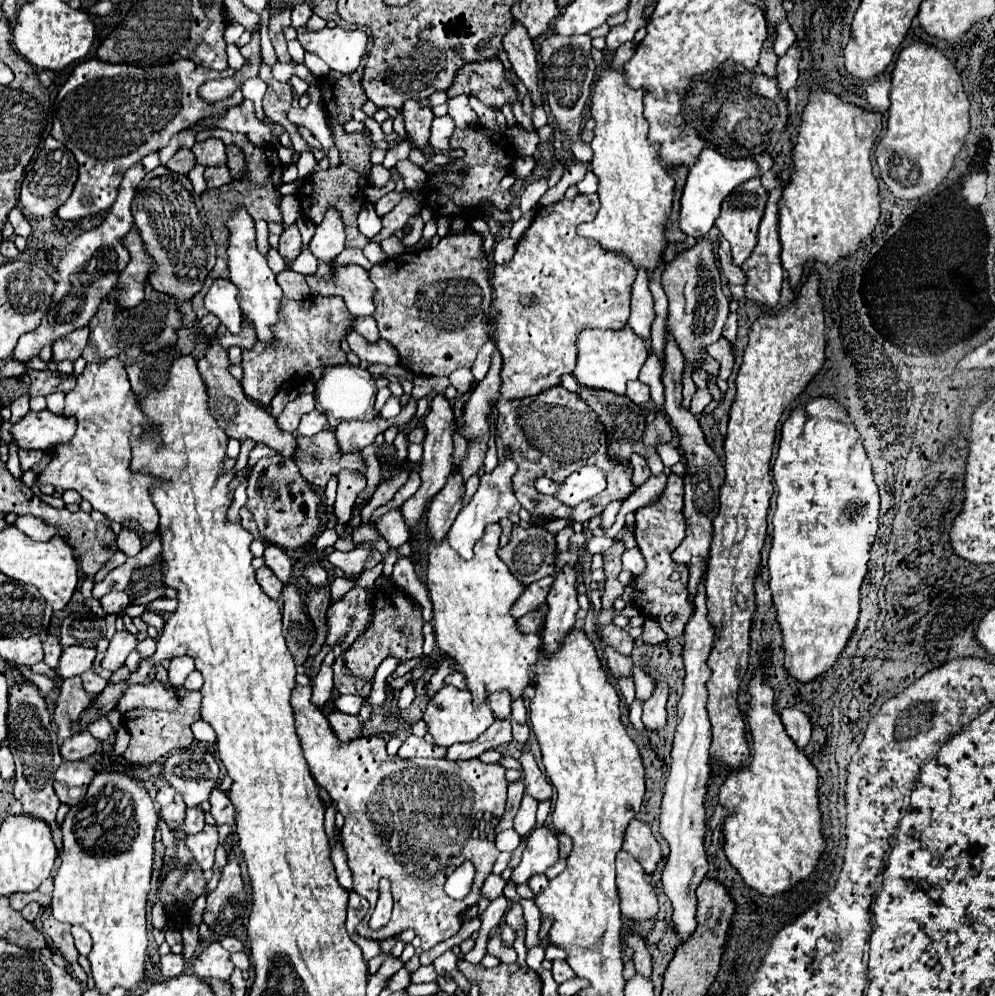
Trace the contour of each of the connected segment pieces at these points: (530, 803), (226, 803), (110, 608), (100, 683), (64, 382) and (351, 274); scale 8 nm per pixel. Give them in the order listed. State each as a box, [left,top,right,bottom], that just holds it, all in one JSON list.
[[514,794,538,836],[210,788,236,826],[102,592,130,614],[82,670,106,694],[28,370,76,396],[306,262,376,316]]

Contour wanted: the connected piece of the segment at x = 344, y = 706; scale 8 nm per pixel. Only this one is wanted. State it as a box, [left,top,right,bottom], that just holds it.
[332,694,362,714]

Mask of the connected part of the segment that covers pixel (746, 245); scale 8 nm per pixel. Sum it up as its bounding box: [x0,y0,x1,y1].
[716,176,768,266]

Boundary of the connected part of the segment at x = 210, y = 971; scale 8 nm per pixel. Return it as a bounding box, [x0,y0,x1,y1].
[194,942,234,980]

